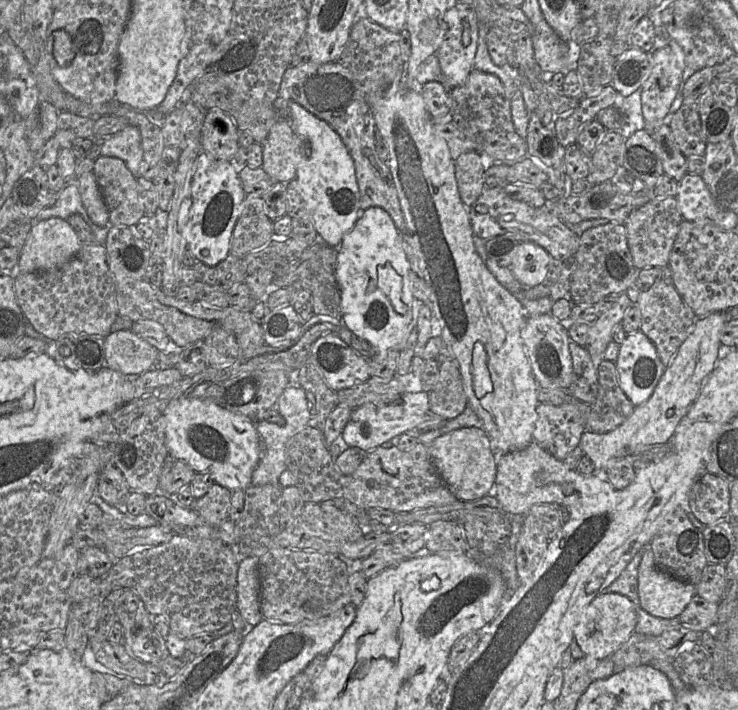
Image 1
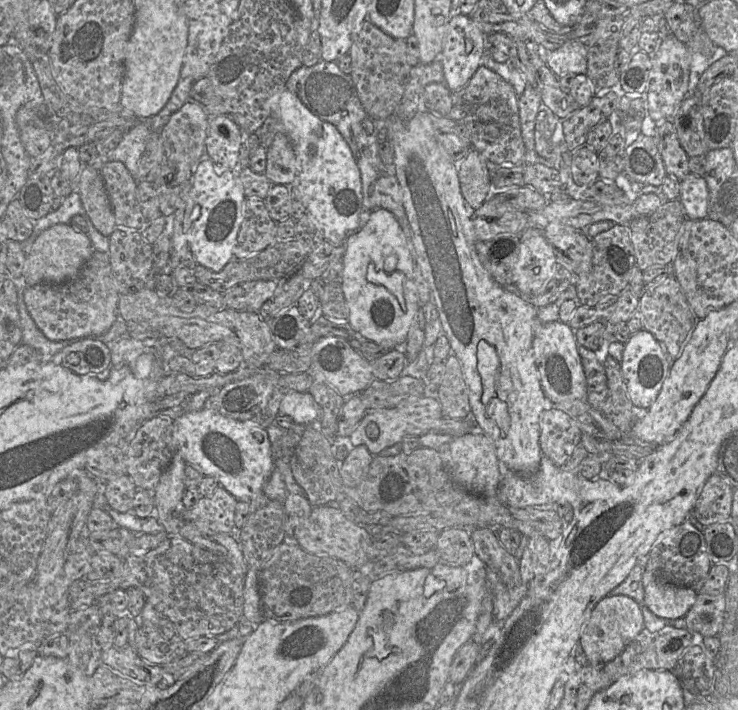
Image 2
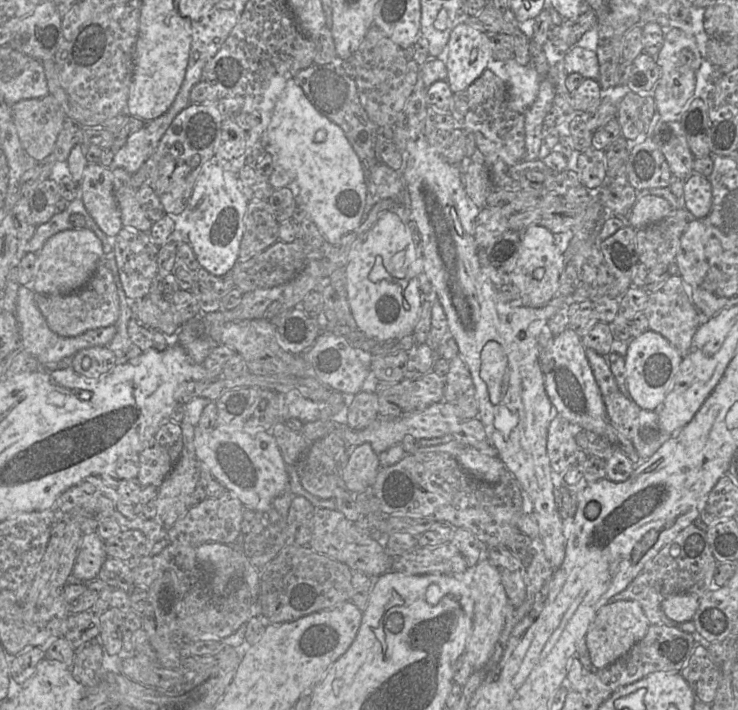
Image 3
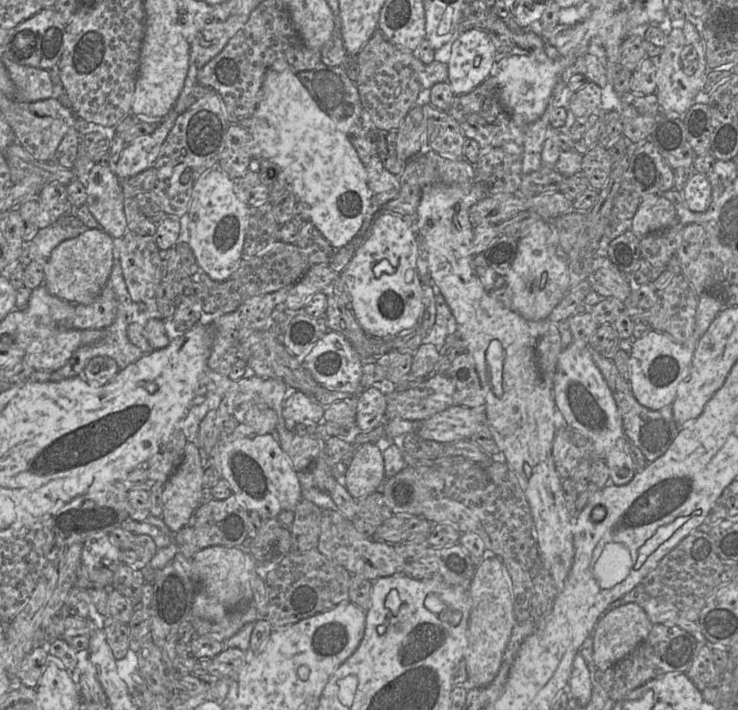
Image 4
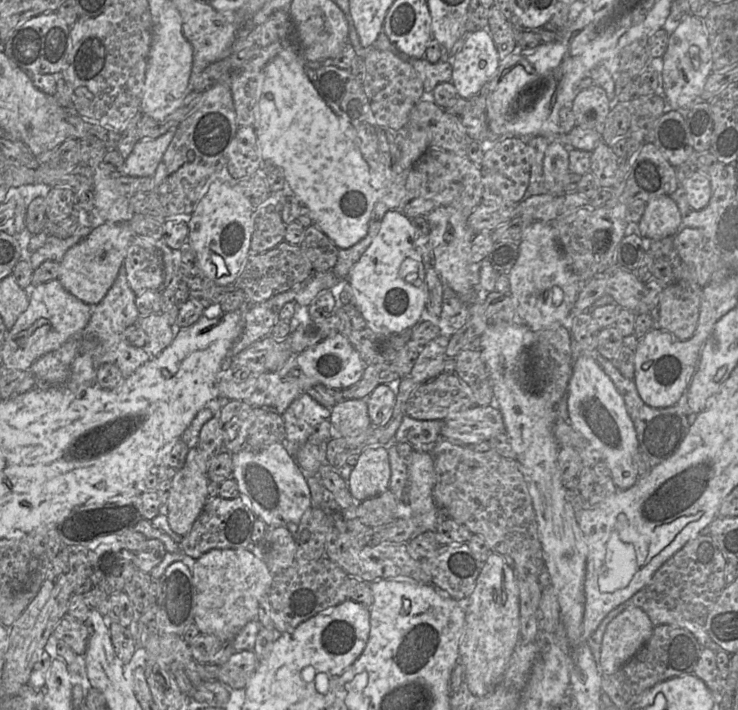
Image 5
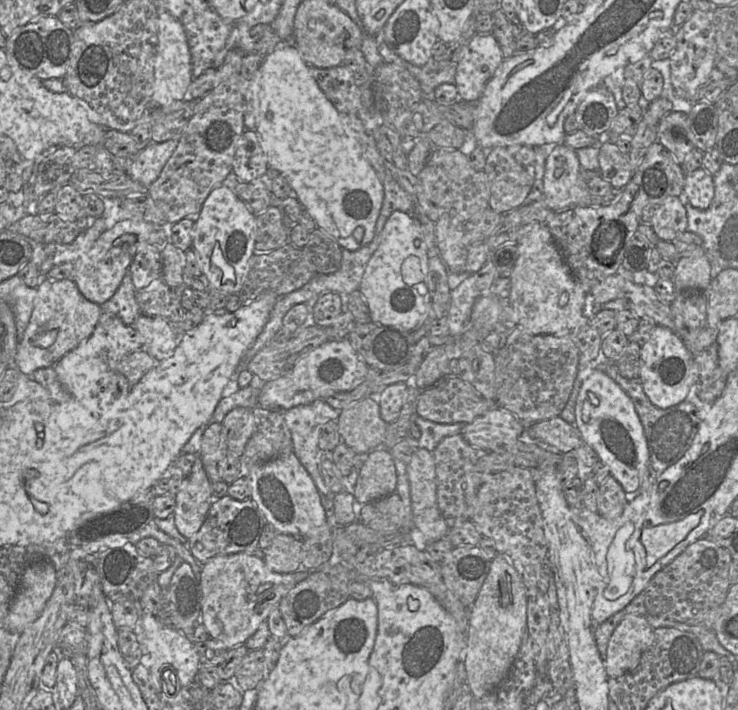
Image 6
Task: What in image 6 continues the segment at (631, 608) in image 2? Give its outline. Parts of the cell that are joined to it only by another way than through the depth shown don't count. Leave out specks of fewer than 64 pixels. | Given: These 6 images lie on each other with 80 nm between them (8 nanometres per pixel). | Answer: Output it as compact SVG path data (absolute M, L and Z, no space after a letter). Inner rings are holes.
M629 614L613 631L606 651L604 666L608 677L633 670L642 654L653 642L653 628L645 617Z

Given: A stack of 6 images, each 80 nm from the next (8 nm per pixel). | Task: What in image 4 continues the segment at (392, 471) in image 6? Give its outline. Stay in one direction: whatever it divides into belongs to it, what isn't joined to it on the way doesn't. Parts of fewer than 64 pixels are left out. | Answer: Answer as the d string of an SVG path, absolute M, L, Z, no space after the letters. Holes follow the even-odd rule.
M384 436L376 443L364 443L356 450L345 475L345 486L354 498L361 499L380 490L386 479L383 451L391 444Z

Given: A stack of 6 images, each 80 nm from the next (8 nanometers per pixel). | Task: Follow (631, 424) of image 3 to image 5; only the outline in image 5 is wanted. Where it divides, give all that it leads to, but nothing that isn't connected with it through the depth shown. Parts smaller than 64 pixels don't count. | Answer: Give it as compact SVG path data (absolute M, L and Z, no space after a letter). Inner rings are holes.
M597 352L594 354L594 359L623 397L626 410L635 428L639 451L646 456L651 466L666 461L681 444L697 414L689 414L687 405L675 404L665 408L648 406L640 398L633 379L625 378L614 366L612 361L603 358Z

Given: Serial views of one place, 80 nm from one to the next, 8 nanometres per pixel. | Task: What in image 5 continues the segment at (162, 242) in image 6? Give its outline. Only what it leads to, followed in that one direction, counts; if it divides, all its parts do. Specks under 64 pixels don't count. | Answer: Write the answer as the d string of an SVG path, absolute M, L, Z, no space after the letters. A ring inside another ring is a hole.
M102 223L96 226L85 239L65 253L59 263L57 280L74 297L85 304L96 306L115 282L134 236L128 223Z

